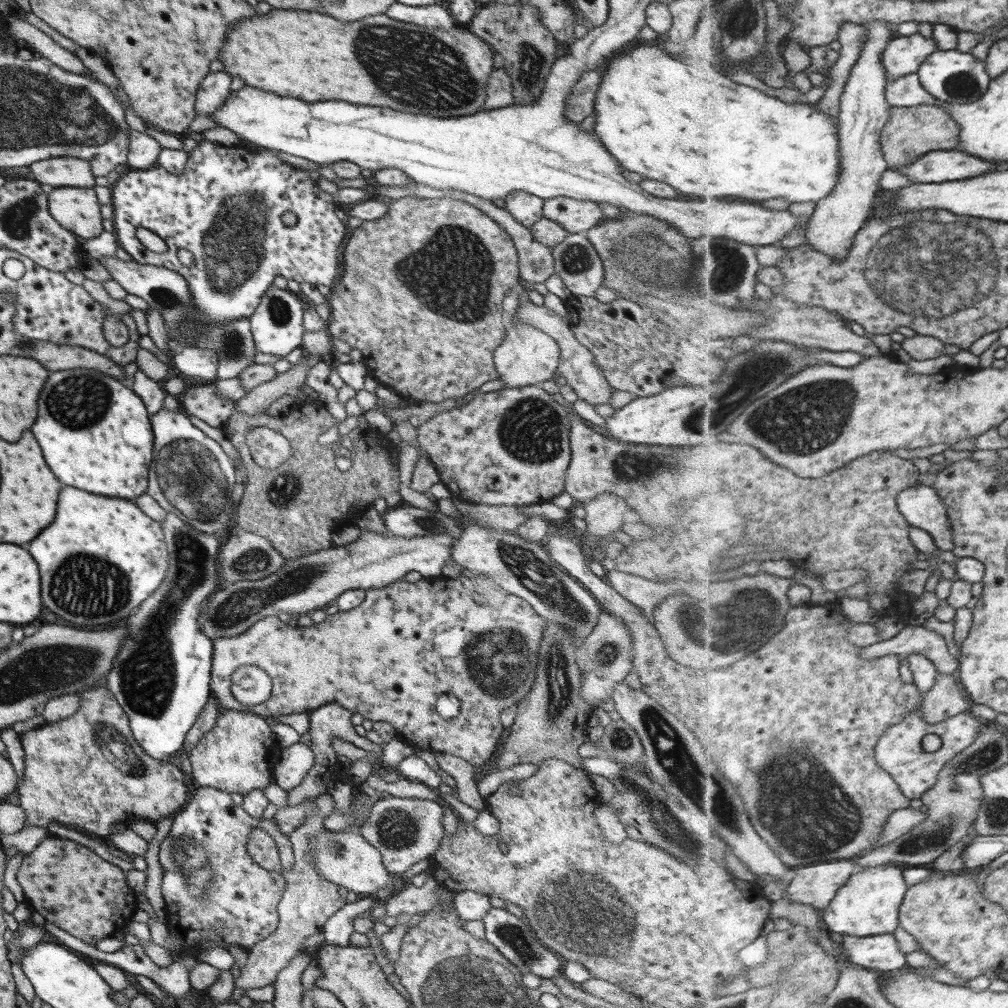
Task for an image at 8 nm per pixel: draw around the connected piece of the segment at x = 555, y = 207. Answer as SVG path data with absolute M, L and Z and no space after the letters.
M566 196L546 200L542 212L543 217L560 224L569 233L583 234L604 221L598 203L575 200Z

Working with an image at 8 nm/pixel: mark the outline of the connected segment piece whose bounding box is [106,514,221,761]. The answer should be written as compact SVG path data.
M168 514L166 522L162 522L162 528L164 528L164 540L166 540L166 548L168 554L170 554L170 568L168 568L168 574L166 574L166 580L162 582L162 586L156 590L156 594L152 594L144 604L140 604L140 608L136 610L136 614L132 614L128 618L128 630L130 634L126 636L126 642L124 646L120 648L122 652L118 654L118 658L114 660L112 665L112 672L107 675L106 688L114 694L120 706L126 712L128 716L131 732L134 739L144 749L144 752L148 753L148 756L155 758L156 760L170 759L172 754L178 752L183 748L184 741L186 741L187 734L191 731L196 723L196 719L200 717L200 712L208 705L208 698L211 696L211 662L213 657L213 639L208 638L199 627L199 614L202 612L202 606L211 598L212 594L216 590L219 590L219 575L218 575L218 558L220 550L220 538L216 534L206 534L196 530L193 526L186 524L177 515Z

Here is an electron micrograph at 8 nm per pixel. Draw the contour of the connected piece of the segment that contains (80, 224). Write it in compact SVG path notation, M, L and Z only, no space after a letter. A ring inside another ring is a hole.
M57 187L48 195L48 212L80 239L93 239L104 230L101 205L89 187Z

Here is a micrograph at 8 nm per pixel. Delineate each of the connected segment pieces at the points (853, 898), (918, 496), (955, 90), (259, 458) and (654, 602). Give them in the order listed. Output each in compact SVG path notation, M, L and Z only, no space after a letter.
M903 865L873 866L858 870L838 896L824 909L824 922L829 931L842 935L868 937L894 934L901 925L901 908L907 898L908 882Z
M919 484L899 496L899 507L913 526L926 530L938 548L953 551L955 529L949 509L935 486Z
M960 49L935 52L917 73L928 92L952 104L970 104L982 99L990 90L990 82L993 80L987 61L977 57L974 53L962 52Z
M250 427L245 436L252 458L262 468L274 470L294 455L291 441L276 429Z
M616 568L607 571L604 580L621 597L638 606L652 624L654 609L671 593L666 584L660 584L660 580L656 582L656 580L628 574Z

